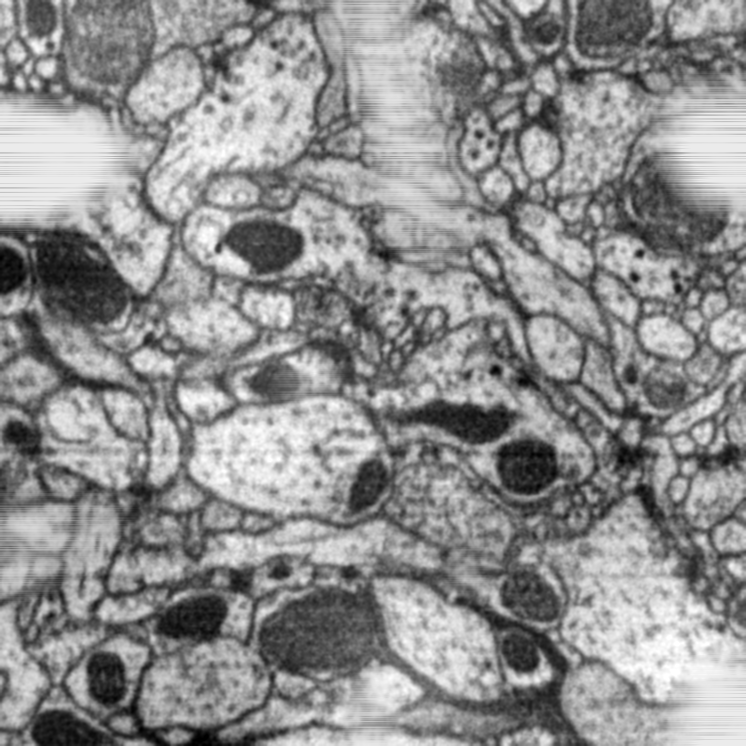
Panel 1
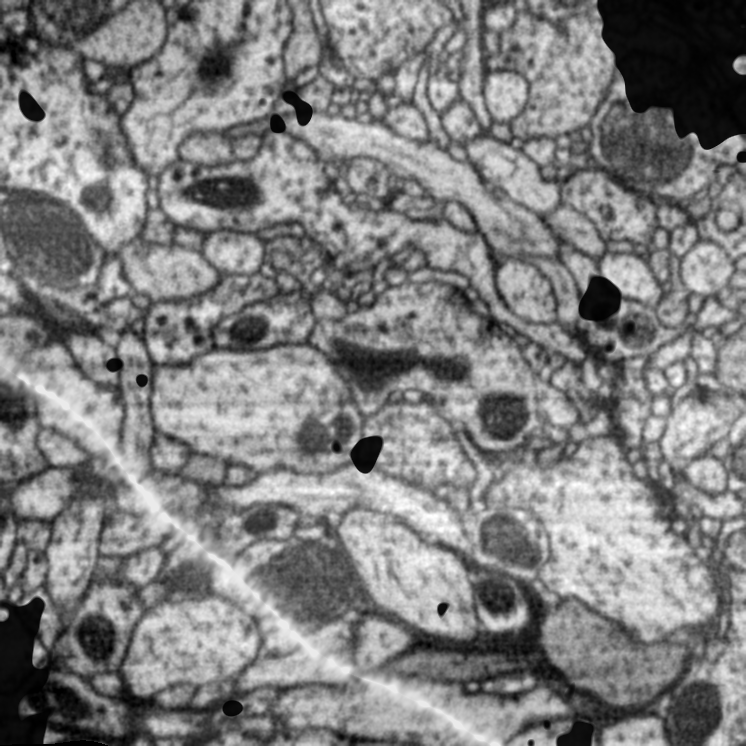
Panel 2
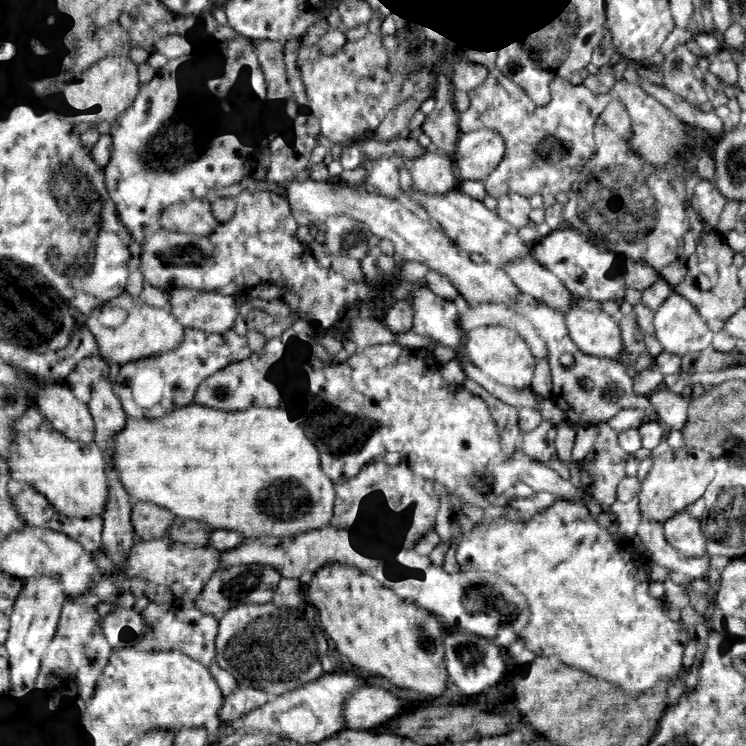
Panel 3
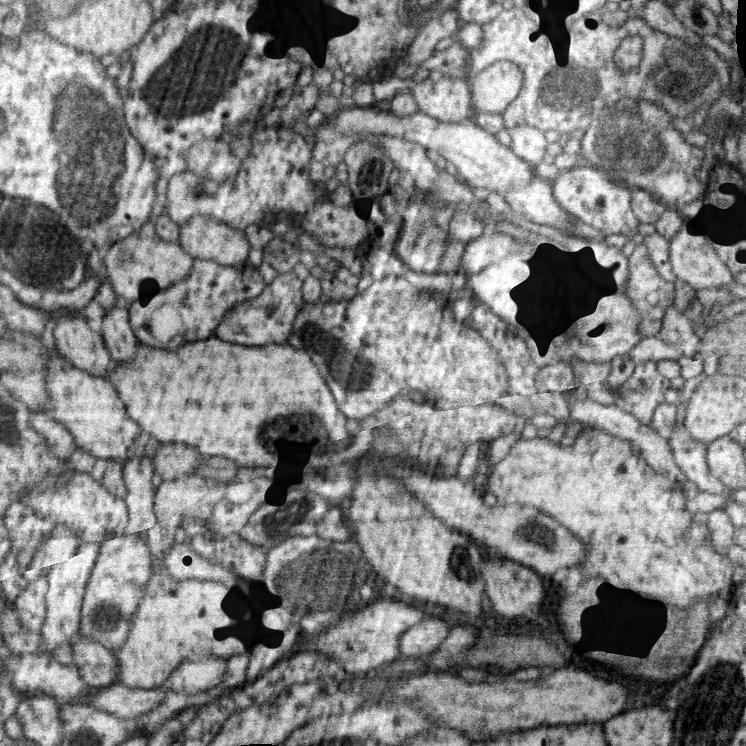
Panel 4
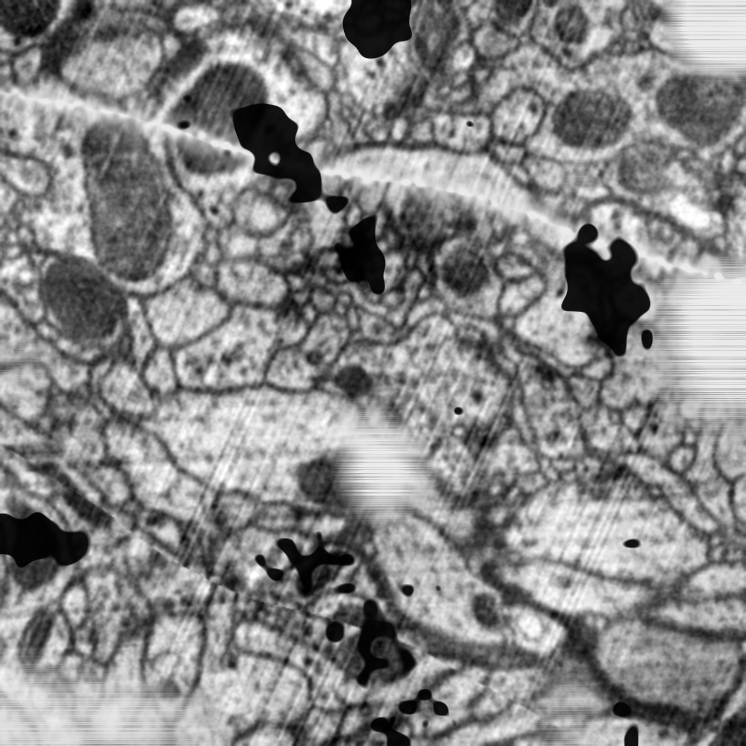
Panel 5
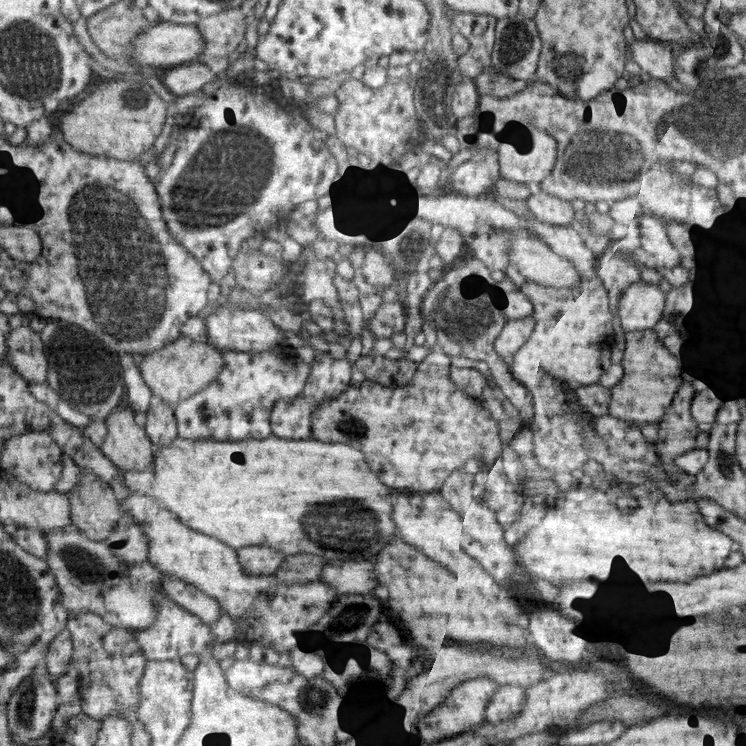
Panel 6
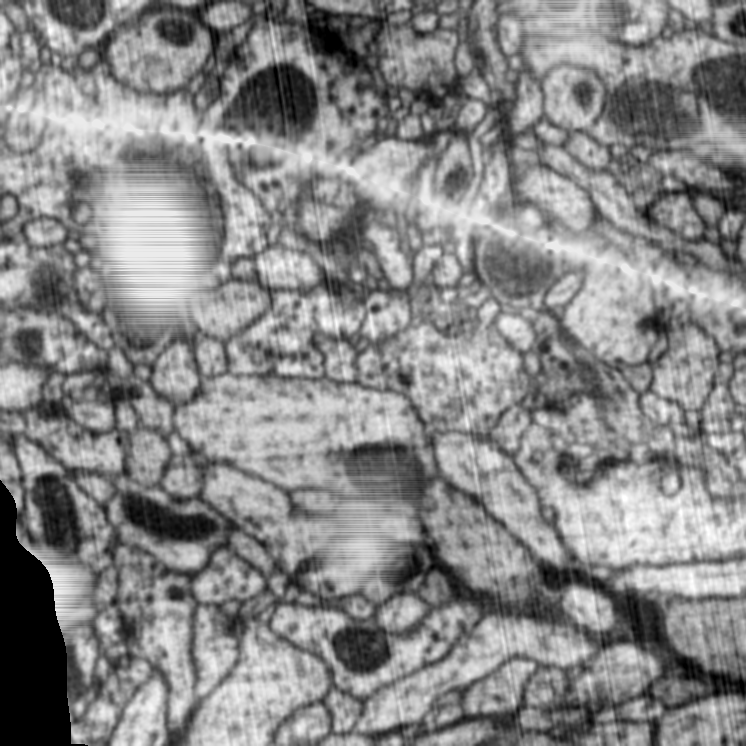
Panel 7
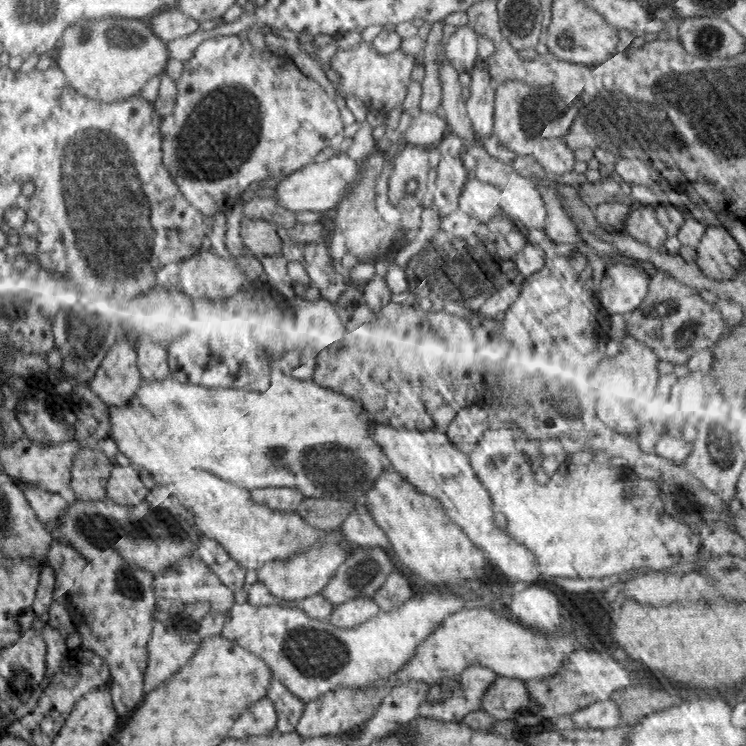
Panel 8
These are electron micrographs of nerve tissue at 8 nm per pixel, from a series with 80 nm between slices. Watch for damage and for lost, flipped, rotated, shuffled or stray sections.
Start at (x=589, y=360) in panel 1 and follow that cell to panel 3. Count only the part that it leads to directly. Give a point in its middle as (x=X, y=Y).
(x=477, y=315)

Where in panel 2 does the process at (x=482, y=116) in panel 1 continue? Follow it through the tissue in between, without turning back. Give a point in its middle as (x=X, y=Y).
(x=442, y=93)

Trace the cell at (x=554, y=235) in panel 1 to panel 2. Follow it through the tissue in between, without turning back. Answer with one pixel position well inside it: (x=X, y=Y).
(x=500, y=164)

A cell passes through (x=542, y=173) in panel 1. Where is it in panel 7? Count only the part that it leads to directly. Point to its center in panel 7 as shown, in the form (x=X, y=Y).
(x=575, y=97)

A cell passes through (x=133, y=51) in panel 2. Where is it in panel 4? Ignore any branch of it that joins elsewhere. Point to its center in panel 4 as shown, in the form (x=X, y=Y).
(x=117, y=23)

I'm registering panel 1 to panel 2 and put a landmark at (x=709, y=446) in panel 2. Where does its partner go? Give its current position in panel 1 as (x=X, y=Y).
(x=732, y=505)

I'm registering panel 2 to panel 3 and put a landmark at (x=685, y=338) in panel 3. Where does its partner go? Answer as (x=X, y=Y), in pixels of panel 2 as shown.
(x=708, y=276)

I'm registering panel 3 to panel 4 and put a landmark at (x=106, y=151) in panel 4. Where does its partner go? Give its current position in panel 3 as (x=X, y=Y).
(x=89, y=212)

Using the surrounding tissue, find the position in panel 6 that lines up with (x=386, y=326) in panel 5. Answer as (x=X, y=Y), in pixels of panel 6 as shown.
(x=388, y=373)

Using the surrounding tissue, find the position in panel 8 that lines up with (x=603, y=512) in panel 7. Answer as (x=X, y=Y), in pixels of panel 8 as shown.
(x=561, y=520)

